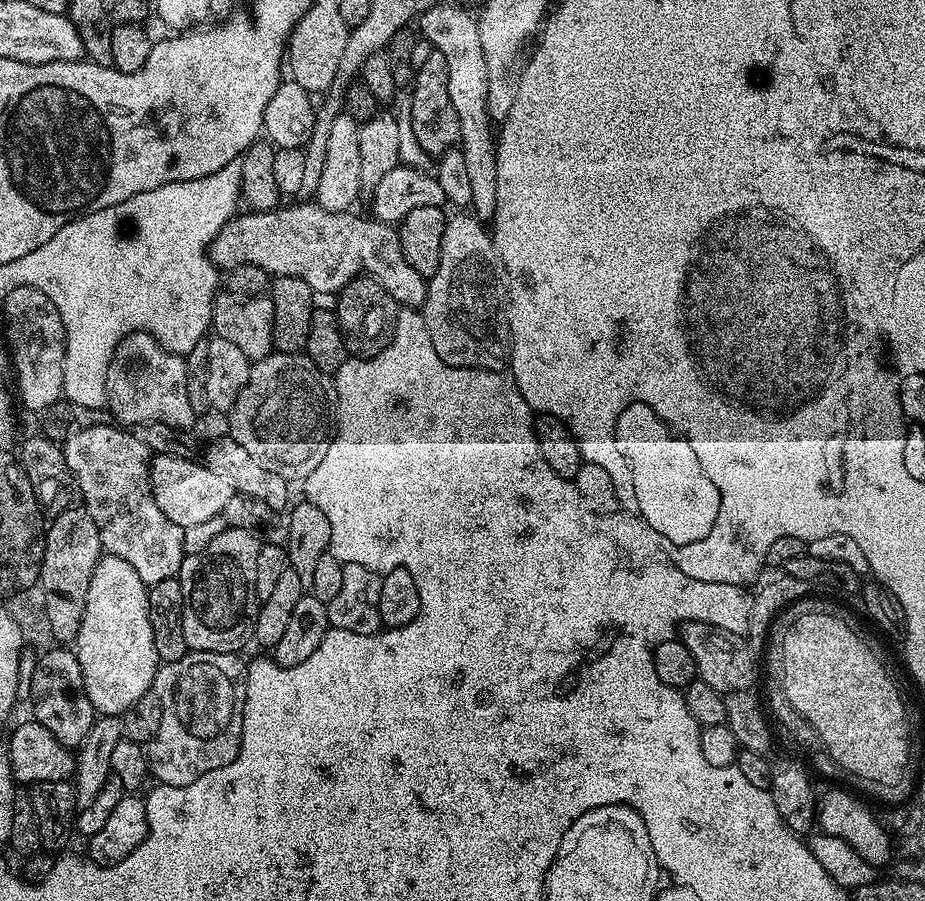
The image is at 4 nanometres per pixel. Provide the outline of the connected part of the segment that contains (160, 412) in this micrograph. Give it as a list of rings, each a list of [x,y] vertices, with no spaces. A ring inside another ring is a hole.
[[[135,332],[125,337],[110,358],[105,380],[106,408],[124,426],[165,424],[171,428],[188,430],[198,420],[198,413],[190,406],[187,385],[188,366],[185,357],[160,348],[151,334]]]

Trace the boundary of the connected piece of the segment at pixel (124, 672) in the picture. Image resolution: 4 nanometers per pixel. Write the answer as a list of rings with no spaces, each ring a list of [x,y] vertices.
[[[111,556],[96,563],[90,578],[90,590],[86,594],[86,614],[82,614],[82,626],[74,641],[74,651],[84,679],[84,689],[100,716],[123,717],[147,692],[153,691],[156,669],[162,661],[154,650],[154,630],[150,630],[149,585],[138,578],[134,566],[123,558]]]

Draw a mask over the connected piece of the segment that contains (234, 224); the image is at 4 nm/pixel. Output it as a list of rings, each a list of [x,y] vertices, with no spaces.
[[[315,202],[309,204],[292,204],[289,208],[278,206],[269,212],[245,211],[237,214],[222,226],[222,230],[212,239],[208,246],[208,257],[220,270],[231,270],[238,266],[262,266],[262,270],[268,272],[269,277],[289,276],[290,278],[302,278],[306,286],[310,286],[313,293],[332,292],[339,293],[340,289],[356,276],[365,274],[374,276],[376,281],[390,294],[390,298],[396,300],[397,305],[413,310],[423,305],[428,293],[428,280],[410,262],[406,262],[406,254],[402,254],[402,242],[399,231],[393,225],[383,224],[375,218],[367,215],[355,216],[355,211],[331,212],[320,207]]]

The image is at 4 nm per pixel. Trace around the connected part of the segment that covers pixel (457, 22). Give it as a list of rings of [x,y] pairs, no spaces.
[[[433,3],[432,7],[425,8],[418,16],[418,27],[421,37],[431,42],[435,51],[446,58],[446,68],[449,75],[447,85],[449,87],[449,99],[457,111],[460,130],[460,149],[465,159],[466,171],[469,174],[470,190],[473,191],[471,198],[471,211],[479,222],[489,223],[497,208],[497,156],[496,156],[496,132],[494,121],[489,114],[488,108],[488,82],[486,60],[484,58],[482,44],[480,42],[478,20],[464,8],[456,4]]]

